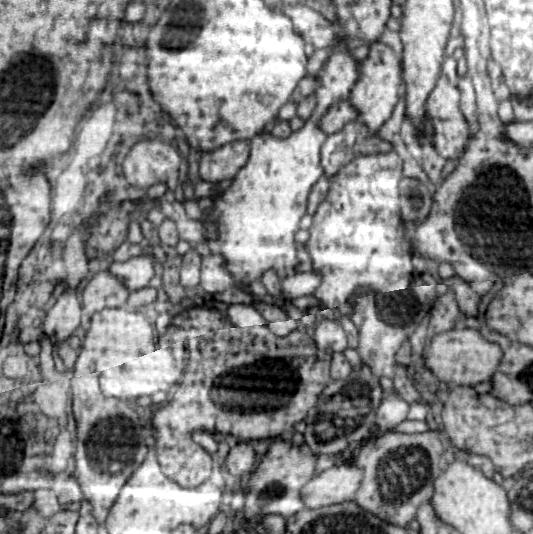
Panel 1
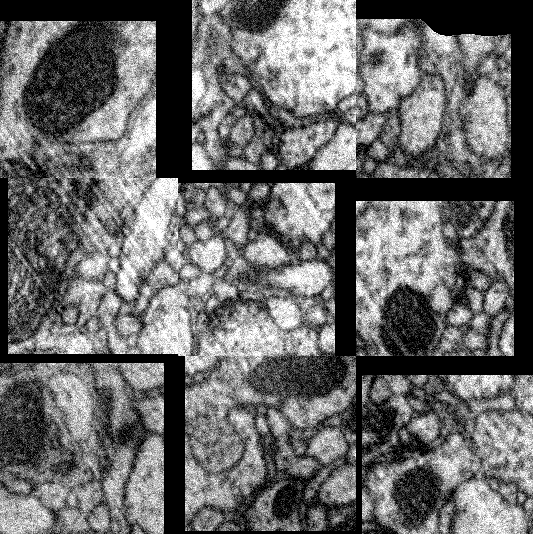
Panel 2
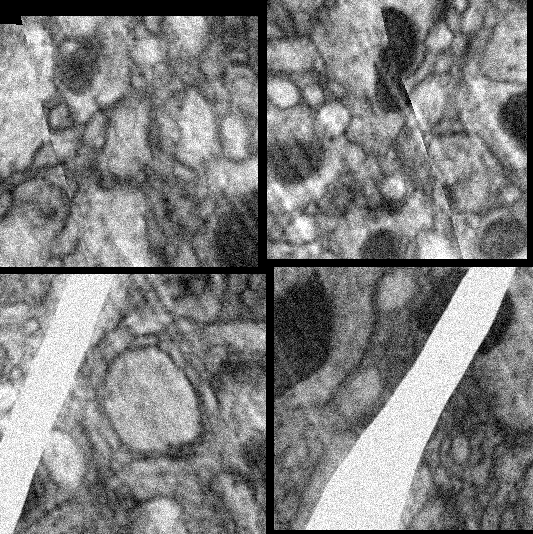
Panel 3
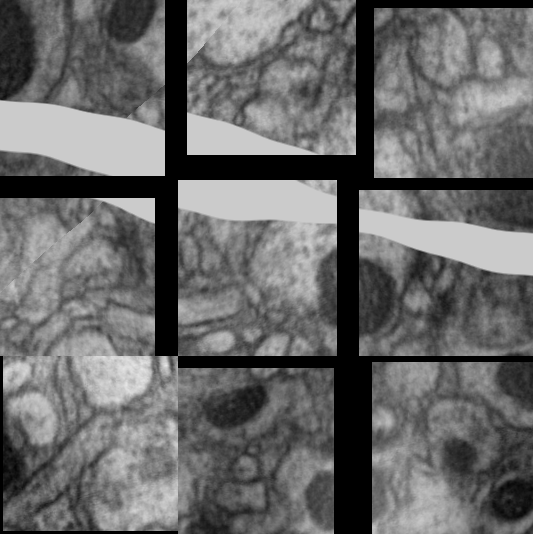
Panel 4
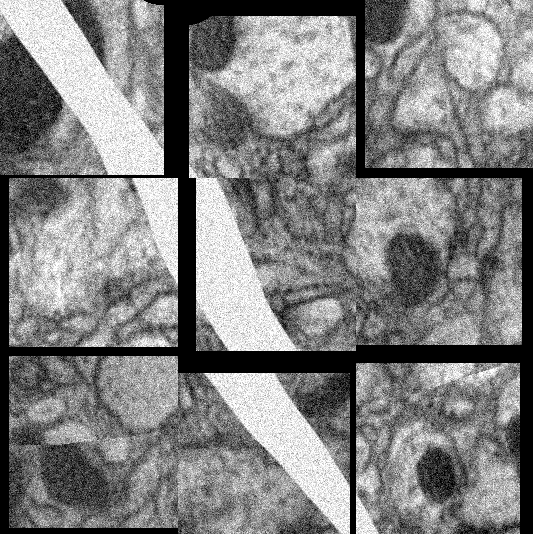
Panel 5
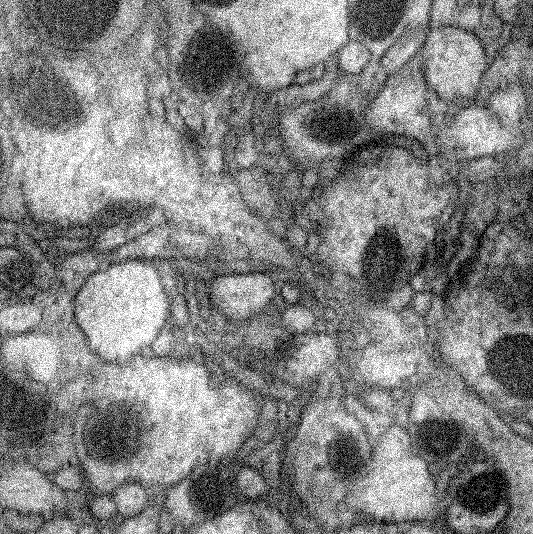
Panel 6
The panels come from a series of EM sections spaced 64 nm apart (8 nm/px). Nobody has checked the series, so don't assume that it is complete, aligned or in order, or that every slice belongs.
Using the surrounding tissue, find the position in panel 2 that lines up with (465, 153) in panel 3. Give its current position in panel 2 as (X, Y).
(515, 433)

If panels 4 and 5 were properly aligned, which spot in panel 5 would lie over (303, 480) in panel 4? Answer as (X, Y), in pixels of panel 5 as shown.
(414, 455)

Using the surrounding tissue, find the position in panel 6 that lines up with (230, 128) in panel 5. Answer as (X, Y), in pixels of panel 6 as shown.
(208, 70)

